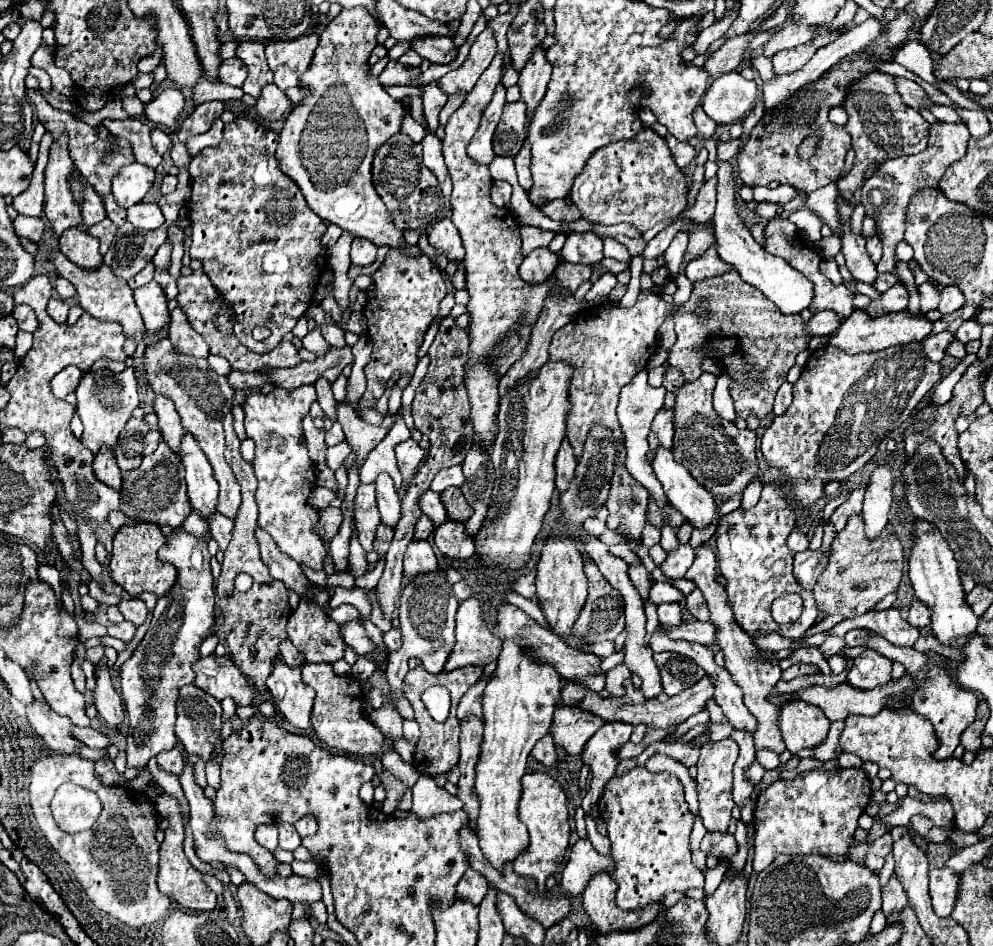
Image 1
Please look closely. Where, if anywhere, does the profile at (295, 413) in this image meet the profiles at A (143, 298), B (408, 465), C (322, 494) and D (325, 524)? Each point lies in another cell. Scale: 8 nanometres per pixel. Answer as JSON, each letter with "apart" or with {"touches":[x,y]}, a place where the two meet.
{"A":"apart","B":"apart","C":{"touches":[309,503]},"D":{"touches":[318,533]}}

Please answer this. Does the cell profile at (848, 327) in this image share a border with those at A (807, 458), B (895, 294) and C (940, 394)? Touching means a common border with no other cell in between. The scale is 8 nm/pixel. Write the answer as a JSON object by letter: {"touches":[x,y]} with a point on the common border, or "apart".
{"A":{"touches":[872,351]},"B":{"touches":[884,313]},"C":"apart"}

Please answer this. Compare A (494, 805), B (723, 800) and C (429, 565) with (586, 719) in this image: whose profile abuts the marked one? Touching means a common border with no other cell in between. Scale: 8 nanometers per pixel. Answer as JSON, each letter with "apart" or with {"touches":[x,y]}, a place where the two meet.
{"A":{"touches":[552,720]},"B":"apart","C":"apart"}

